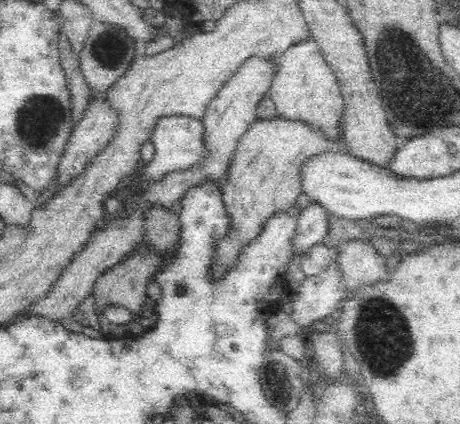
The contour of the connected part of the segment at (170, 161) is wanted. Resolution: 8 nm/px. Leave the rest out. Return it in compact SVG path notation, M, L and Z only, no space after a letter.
M160 114L156 116L148 140L152 143L154 154L148 161L146 173L149 176L160 176L162 172L186 168L196 162L202 154L202 123L200 119L184 114Z

